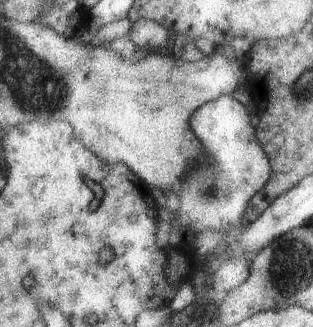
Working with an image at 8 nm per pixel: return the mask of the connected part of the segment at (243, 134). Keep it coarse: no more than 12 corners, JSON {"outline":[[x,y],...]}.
{"outline":[[233,93],[191,124],[207,158],[181,184],[185,240],[238,229],[273,165]]}

